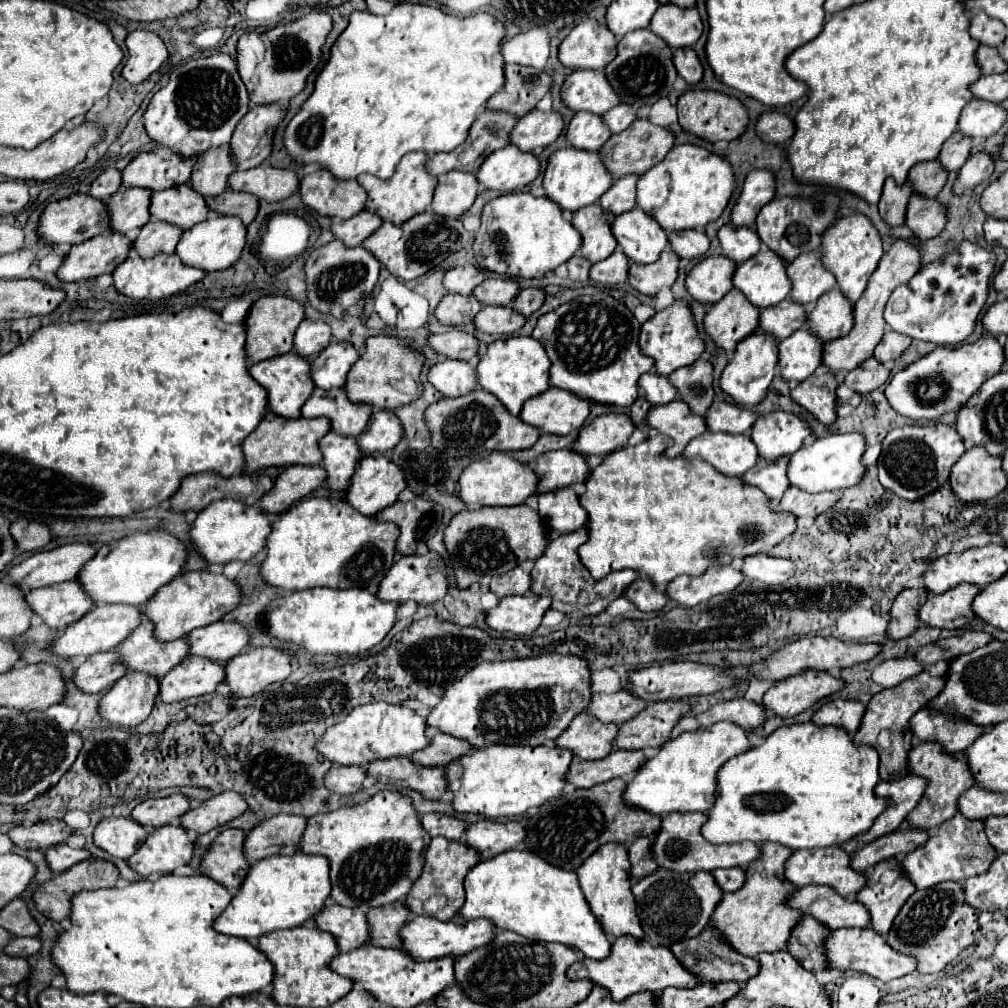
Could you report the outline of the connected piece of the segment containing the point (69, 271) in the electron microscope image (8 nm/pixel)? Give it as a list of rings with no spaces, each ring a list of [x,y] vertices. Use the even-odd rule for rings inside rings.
[[[119,232],[91,238],[71,246],[71,252],[57,274],[63,282],[79,282],[101,274],[111,274],[129,256],[131,248],[133,242]]]

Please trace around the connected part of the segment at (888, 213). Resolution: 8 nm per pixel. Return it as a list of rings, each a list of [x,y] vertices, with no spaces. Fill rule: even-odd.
[[[893,178],[885,180],[883,194],[879,200],[879,212],[881,218],[889,226],[901,226],[905,222],[905,212],[907,212],[907,202],[913,194],[913,184],[905,182],[903,186],[897,186]]]

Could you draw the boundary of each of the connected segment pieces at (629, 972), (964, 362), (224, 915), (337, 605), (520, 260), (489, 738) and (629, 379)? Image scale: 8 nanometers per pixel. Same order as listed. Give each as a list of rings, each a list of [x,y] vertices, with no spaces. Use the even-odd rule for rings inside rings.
[[[621,936],[615,938],[613,946],[611,946],[611,954],[603,960],[581,960],[569,966],[567,970],[569,980],[581,980],[587,978],[593,984],[609,990],[609,994],[613,996],[613,1000],[623,1000],[635,992],[661,992],[669,986],[679,986],[679,988],[693,988],[697,984],[697,978],[687,972],[677,958],[671,954],[669,948],[659,946],[653,948],[647,940],[637,940],[633,936]]]
[[[983,336],[975,344],[963,344],[959,348],[935,348],[931,354],[915,360],[909,368],[891,378],[885,388],[885,396],[895,412],[913,420],[937,420],[941,414],[959,410],[971,398],[973,392],[989,378],[1001,372],[1005,364],[1003,346],[993,336]]]
[[[293,854],[263,858],[249,868],[249,876],[245,876],[241,892],[237,892],[229,906],[215,918],[215,930],[219,934],[249,940],[271,930],[295,928],[309,922],[325,906],[329,894],[329,860],[325,856]]]
[[[311,588],[285,594],[269,606],[269,630],[275,638],[295,642],[313,654],[359,654],[379,644],[397,622],[399,604],[385,602],[365,588]]]
[[[529,192],[503,194],[483,208],[481,220],[473,244],[477,264],[505,278],[541,278],[581,248],[581,234],[547,196],[537,198]]]
[[[541,654],[515,660],[481,662],[461,680],[445,686],[441,702],[427,716],[427,726],[467,740],[473,748],[489,744],[537,746],[555,740],[581,714],[591,698],[589,668],[579,656]]]
[[[593,294],[577,296],[557,310],[543,314],[533,330],[533,338],[545,346],[553,362],[551,386],[571,390],[591,402],[631,406],[639,396],[639,376],[655,364],[653,358],[641,354],[637,346],[639,332],[641,324],[621,300],[609,294]]]

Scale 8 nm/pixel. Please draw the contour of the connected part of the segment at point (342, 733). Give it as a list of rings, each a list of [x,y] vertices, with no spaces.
[[[371,702],[353,708],[343,722],[337,722],[331,728],[327,728],[321,740],[315,744],[315,750],[339,766],[365,766],[381,758],[411,756],[413,752],[425,748],[427,744],[429,740],[425,736],[425,718],[417,716],[413,710],[405,706]]]

